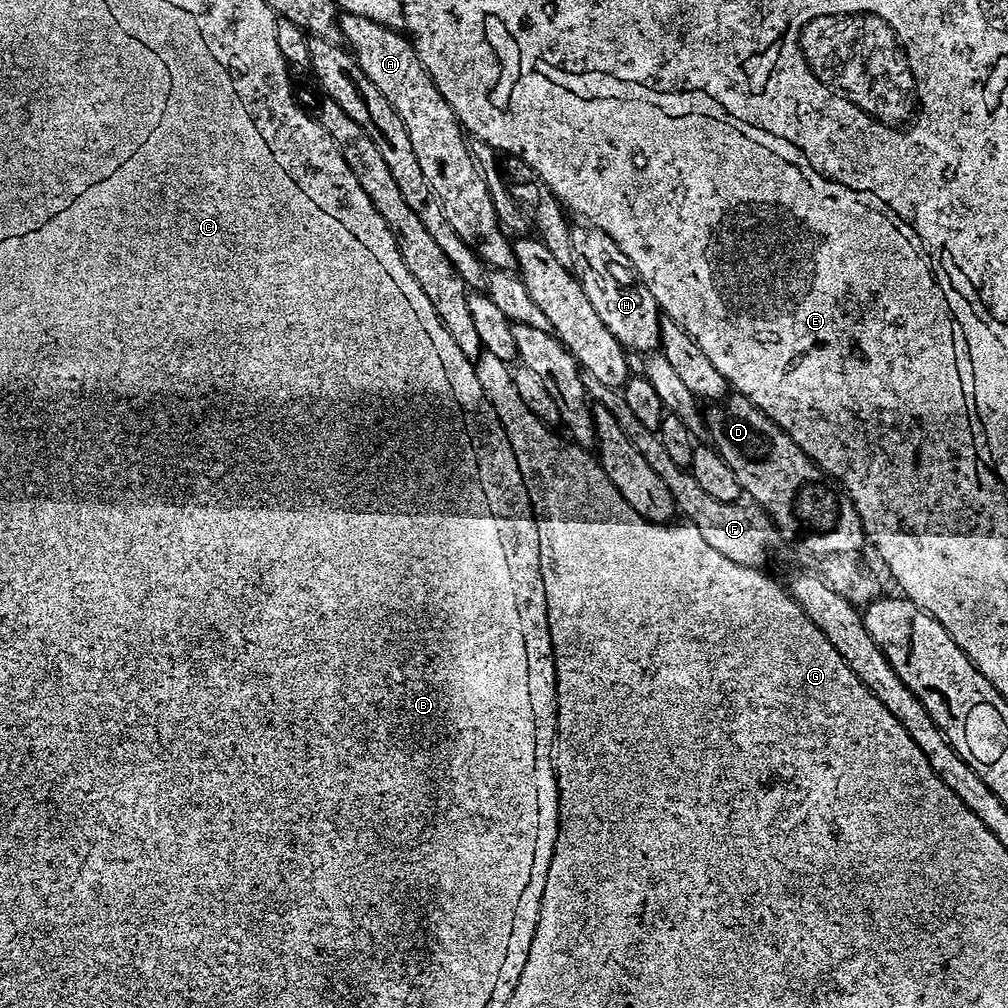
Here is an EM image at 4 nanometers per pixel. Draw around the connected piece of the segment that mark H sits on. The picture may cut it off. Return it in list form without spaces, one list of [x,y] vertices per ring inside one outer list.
[[[591,226],[572,228],[570,234],[570,254],[572,267],[570,269],[577,282],[586,290],[586,298],[590,298],[590,306],[594,306],[598,318],[614,338],[629,353],[655,353],[660,347],[660,321],[662,313],[656,304],[654,294],[641,282],[633,271],[630,258],[618,250],[618,242],[610,238],[600,228]]]

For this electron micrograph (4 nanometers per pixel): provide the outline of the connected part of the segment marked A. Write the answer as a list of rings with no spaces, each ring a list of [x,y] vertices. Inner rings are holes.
[[[349,12],[339,17],[338,23],[343,43],[355,56],[358,66],[362,66],[362,74],[366,74],[366,78],[382,90],[382,98],[398,110],[398,118],[402,118],[406,134],[410,134],[410,146],[414,146],[418,167],[426,182],[430,182],[430,190],[438,194],[438,202],[442,202],[442,210],[450,226],[454,226],[454,234],[475,250],[476,257],[489,269],[515,269],[513,241],[508,240],[509,233],[495,213],[491,190],[468,152],[466,133],[454,110],[446,98],[442,98],[438,86],[434,86],[430,74],[422,66],[411,39],[403,31]]]

